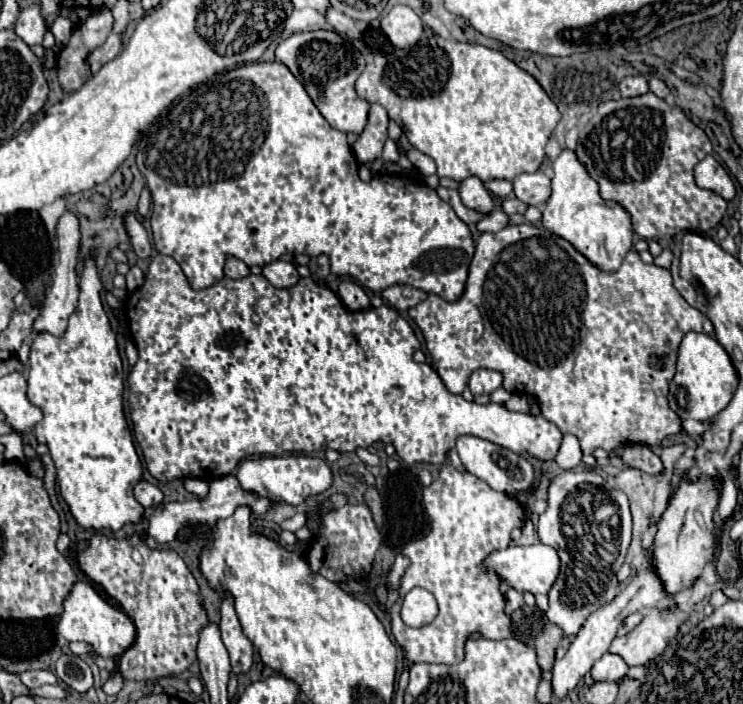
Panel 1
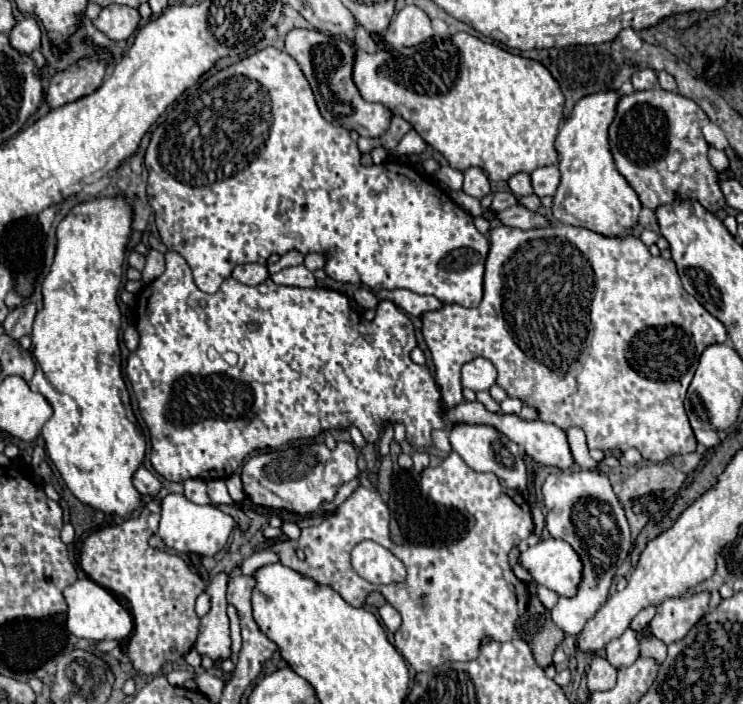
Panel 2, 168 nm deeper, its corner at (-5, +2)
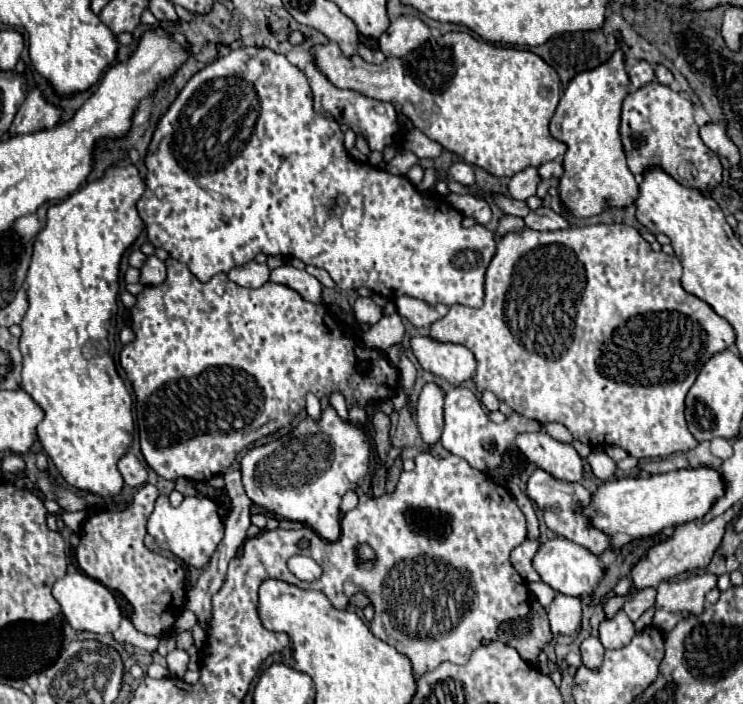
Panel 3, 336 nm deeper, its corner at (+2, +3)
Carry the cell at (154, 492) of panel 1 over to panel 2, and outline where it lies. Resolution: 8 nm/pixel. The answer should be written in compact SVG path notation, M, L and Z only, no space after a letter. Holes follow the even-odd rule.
M140 466L138 472L134 474L134 486L136 486L136 490L140 494L152 496L152 498L156 498L158 492L162 490L162 484L160 484L158 476L154 476L152 472L148 472L144 466Z

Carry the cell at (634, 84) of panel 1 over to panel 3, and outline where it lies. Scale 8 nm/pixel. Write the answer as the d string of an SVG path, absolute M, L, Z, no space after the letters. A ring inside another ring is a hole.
M637 61L629 67L629 77L631 77L631 83L635 89L651 83L655 79L655 73L653 73L653 67L647 63L647 61Z

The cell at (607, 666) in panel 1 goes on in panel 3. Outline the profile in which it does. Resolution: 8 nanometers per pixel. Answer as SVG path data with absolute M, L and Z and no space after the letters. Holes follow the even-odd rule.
M625 611L615 613L611 619L603 619L599 625L599 639L605 649L621 649L635 635L635 625L629 621Z

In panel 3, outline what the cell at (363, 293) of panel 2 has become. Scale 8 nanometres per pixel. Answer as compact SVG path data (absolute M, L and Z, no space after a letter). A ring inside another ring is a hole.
M357 297L355 305L353 305L353 311L355 311L357 321L367 323L367 325L375 325L383 317L381 307L371 297Z

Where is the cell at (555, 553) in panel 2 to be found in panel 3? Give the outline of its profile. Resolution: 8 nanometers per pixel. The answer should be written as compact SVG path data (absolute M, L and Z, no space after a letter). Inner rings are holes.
M553 537L553 539L545 541L541 545L539 553L535 555L533 565L547 585L551 585L557 593L573 595L573 597L591 595L605 575L605 567L597 555L593 555L589 549L569 541L565 537Z

